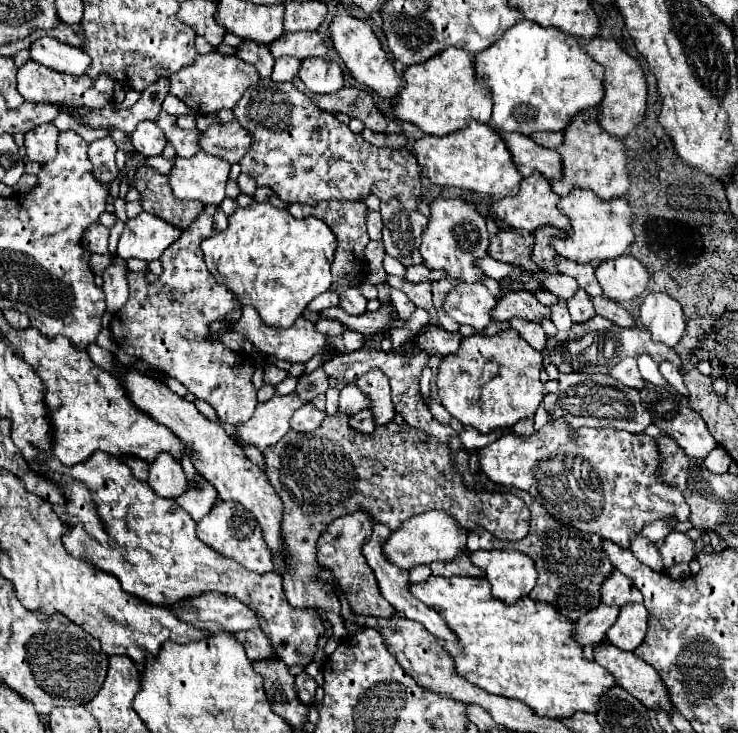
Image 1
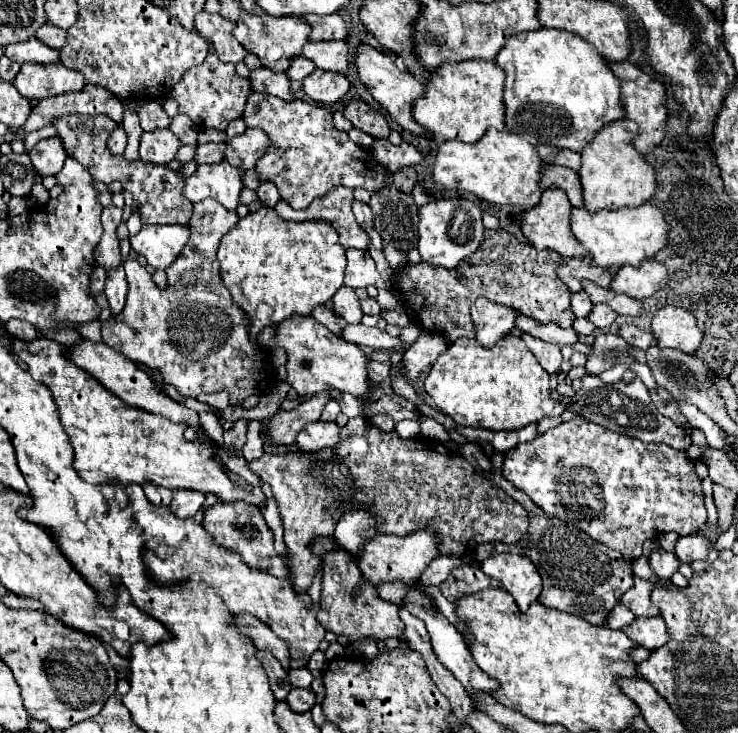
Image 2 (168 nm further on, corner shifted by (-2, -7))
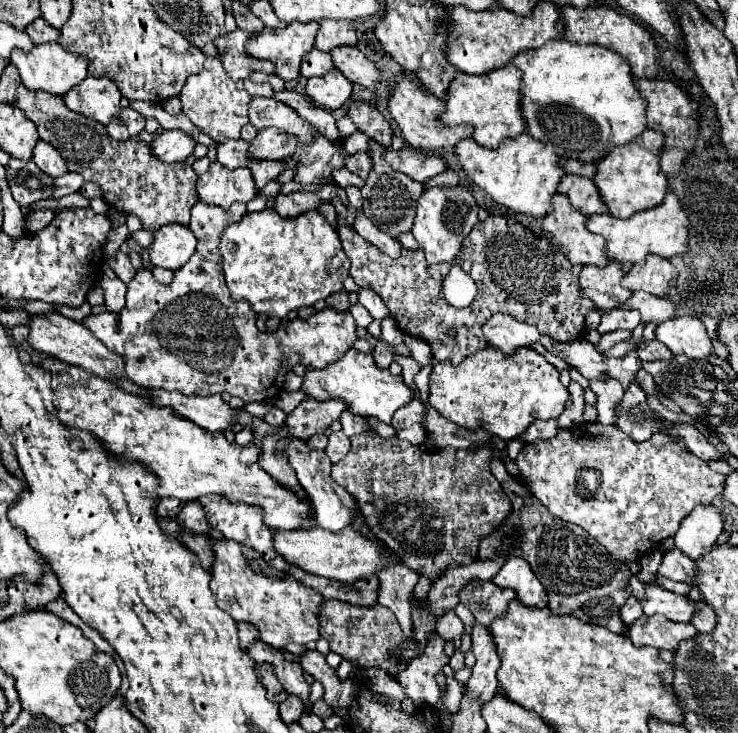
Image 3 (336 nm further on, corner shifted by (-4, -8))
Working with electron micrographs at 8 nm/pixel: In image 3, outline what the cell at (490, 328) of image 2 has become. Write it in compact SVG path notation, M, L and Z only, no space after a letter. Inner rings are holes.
M505 314L491 316L483 326L483 332L487 342L505 354L511 354L517 348L529 348L531 344L539 342L537 328L519 320L511 320L511 316Z

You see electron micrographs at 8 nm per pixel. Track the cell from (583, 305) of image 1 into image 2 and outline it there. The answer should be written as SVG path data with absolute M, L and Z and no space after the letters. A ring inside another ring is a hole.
M601 303L601 305L593 305L587 321L591 321L597 329L607 329L615 321L615 317L617 317L617 313L611 307Z

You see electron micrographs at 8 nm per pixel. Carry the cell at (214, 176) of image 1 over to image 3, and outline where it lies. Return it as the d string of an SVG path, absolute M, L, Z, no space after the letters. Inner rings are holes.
M215 162L203 176L199 176L197 194L203 202L227 210L233 202L253 200L257 196L257 186L249 168L229 170Z

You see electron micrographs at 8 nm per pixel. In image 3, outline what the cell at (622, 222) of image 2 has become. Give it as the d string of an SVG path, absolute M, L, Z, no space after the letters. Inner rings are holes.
M673 192L667 194L661 206L653 210L637 212L633 218L627 218L627 220L615 218L613 214L589 216L587 230L603 236L607 254L621 264L625 262L643 264L647 254L659 254L661 258L673 258L673 256L689 252L689 218L685 216L685 210L681 208L681 202L677 200Z

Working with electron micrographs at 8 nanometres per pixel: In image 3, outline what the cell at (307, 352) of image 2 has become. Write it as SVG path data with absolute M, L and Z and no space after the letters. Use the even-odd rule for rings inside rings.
M353 348L341 360L329 364L323 370L307 370L303 378L303 392L315 400L341 398L349 404L349 410L359 416L373 416L385 424L391 424L393 412L415 398L413 388L409 388L403 376L393 376L387 368L377 368L371 354L363 354Z

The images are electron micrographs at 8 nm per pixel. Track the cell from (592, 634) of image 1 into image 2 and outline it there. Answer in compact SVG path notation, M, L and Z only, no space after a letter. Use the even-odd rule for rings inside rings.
M617 603L615 607L613 607L613 611L611 611L611 615L607 615L607 619L605 619L605 627L609 627L609 629L623 629L627 623L631 623L635 619L635 615L625 607L625 605L621 605L621 603Z

